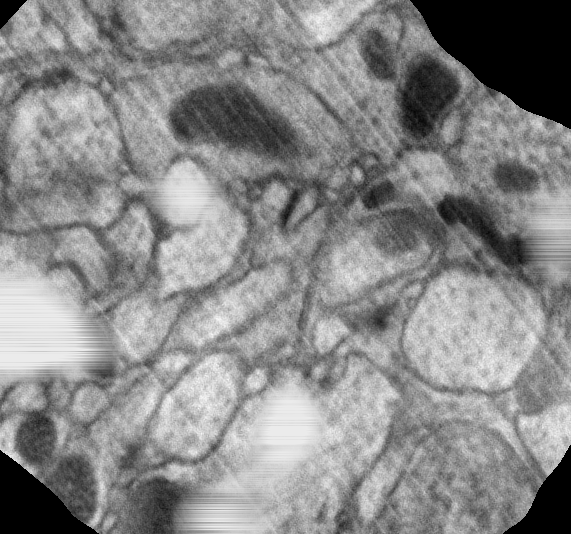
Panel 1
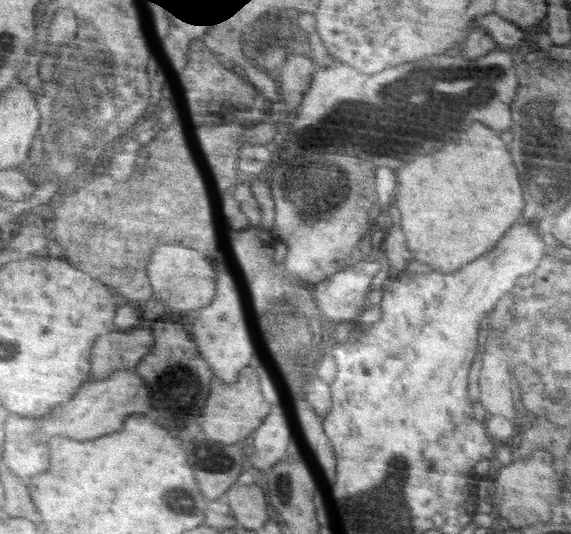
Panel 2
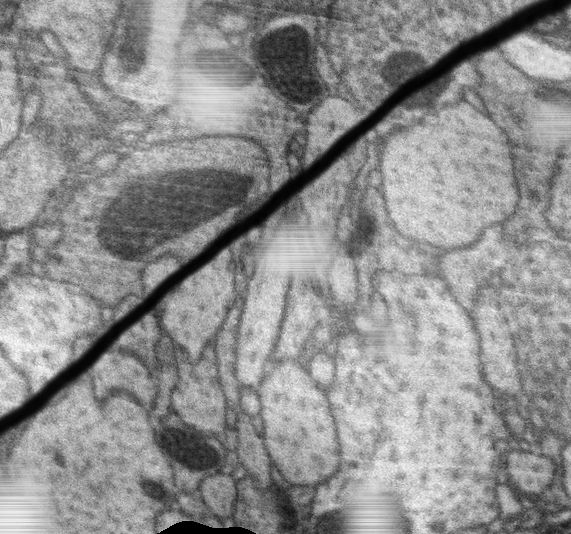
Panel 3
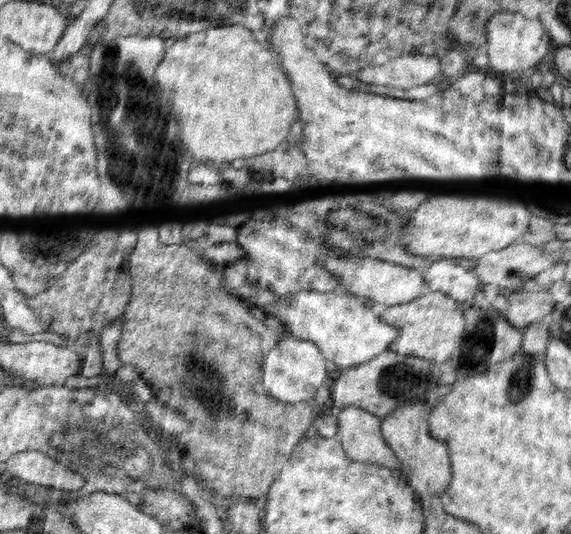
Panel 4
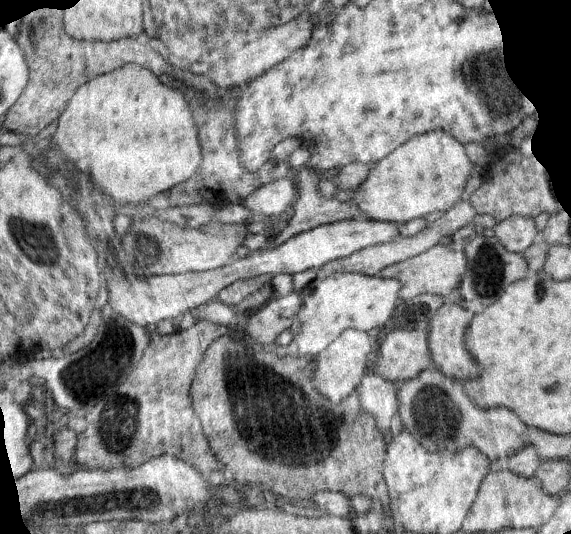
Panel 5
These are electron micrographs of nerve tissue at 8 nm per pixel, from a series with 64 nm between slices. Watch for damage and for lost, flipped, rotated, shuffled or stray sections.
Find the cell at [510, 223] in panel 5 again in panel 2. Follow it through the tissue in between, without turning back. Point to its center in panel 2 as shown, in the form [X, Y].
[249, 504]

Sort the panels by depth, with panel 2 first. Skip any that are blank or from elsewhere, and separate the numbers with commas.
2, 4, 1, 3, 5

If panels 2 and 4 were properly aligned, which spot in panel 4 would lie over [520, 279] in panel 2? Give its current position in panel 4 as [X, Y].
[311, 39]

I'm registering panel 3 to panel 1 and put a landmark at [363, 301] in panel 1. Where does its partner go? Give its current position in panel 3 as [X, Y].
[346, 222]

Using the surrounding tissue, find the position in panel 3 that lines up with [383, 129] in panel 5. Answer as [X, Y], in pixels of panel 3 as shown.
[359, 415]

